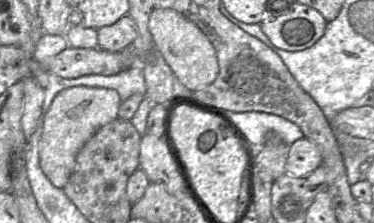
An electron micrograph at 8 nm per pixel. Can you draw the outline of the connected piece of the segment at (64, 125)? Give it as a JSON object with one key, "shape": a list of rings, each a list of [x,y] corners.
{"shape":[[[74,86],[60,91],[53,99],[45,117],[39,142],[40,168],[57,188],[67,184],[84,144],[104,125],[118,117],[122,100],[114,89]]]}

